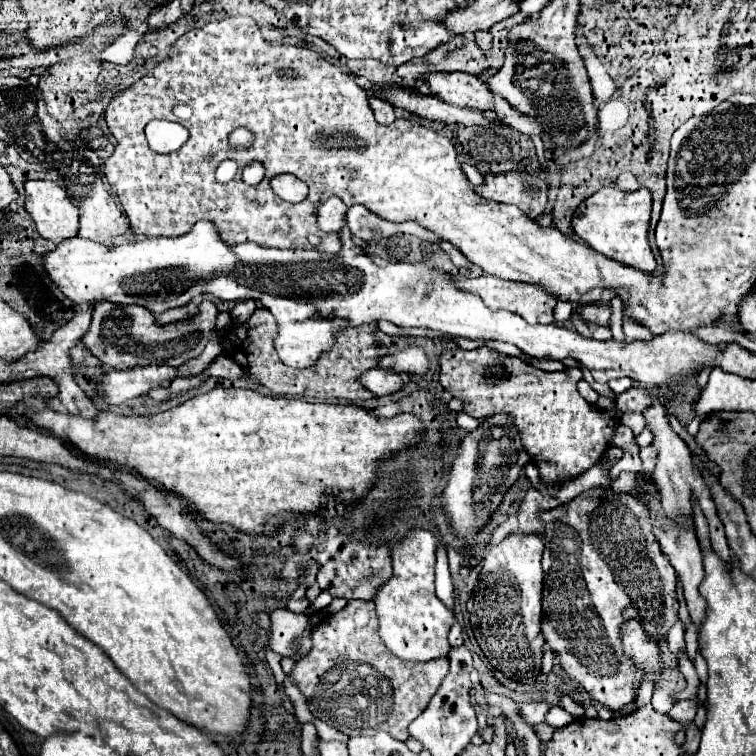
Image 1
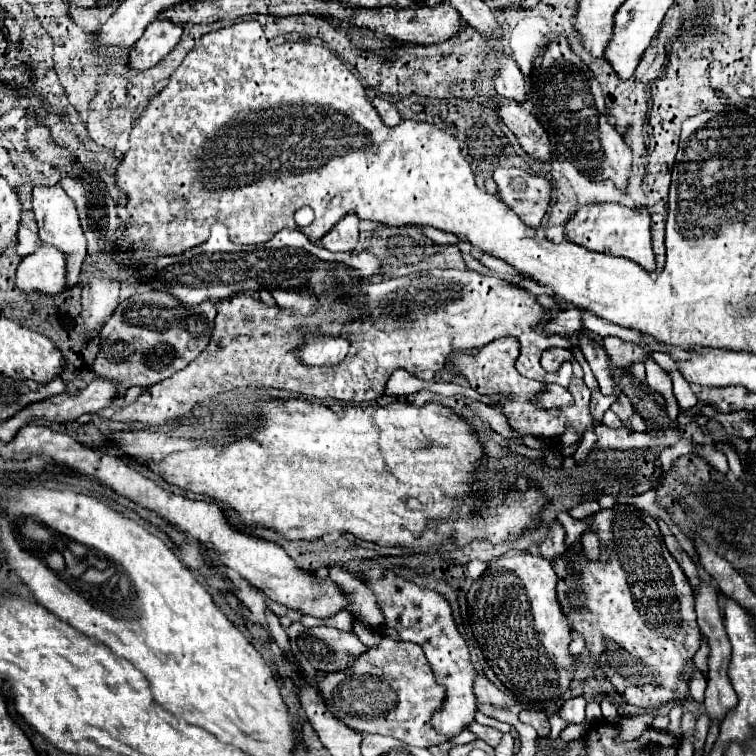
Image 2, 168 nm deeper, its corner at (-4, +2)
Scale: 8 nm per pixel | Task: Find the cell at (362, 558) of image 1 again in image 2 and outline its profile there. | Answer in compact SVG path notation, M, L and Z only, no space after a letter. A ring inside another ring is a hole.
M362 559L360 569L364 575L364 583L376 595L376 601L386 619L384 625L394 627L402 641L418 643L424 649L436 683L446 689L442 707L432 715L432 727L444 737L460 735L474 721L474 715L478 711L474 695L476 669L470 661L470 651L456 629L450 605L444 599L438 599L436 591L420 587L410 579L392 573L390 569L384 569L376 559Z

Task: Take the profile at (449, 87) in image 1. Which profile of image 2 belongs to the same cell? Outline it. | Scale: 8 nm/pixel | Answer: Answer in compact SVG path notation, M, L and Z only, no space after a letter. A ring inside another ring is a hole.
M496 95L496 101L500 103L500 107L494 109L496 115L508 125L512 133L516 133L520 147L538 161L552 159L548 135L536 121L536 117L526 109L526 105L520 105L514 99L506 99L502 95Z

